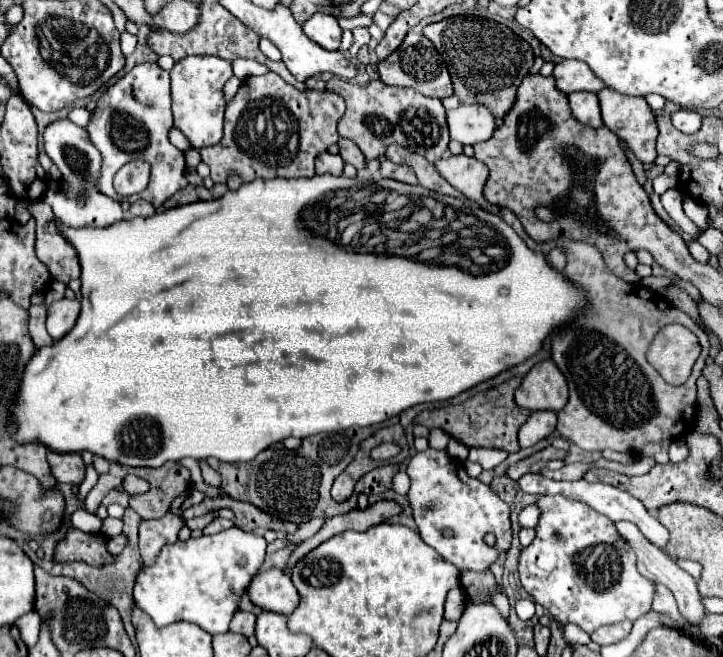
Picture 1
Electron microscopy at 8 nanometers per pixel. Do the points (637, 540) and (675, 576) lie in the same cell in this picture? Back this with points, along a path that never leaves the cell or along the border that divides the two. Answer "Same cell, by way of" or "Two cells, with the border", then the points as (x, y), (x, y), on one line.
Same cell, by way of (656, 561)

